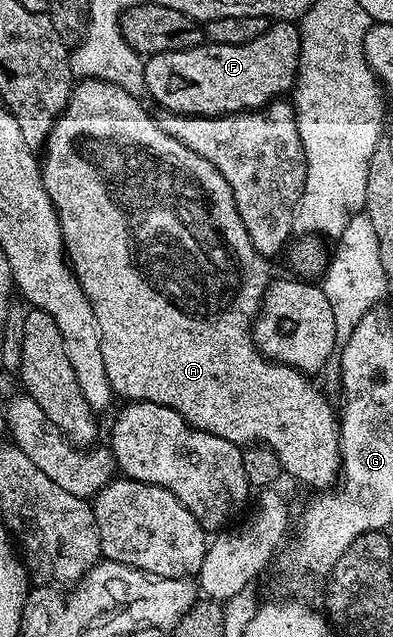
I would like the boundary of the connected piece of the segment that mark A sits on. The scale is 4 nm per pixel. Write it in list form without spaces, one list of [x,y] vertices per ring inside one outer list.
[[[97,78],[77,81],[66,108],[60,113],[60,119],[42,147],[40,167],[44,187],[60,221],[68,264],[86,300],[90,300],[94,316],[98,316],[98,328],[102,328],[102,361],[106,364],[106,376],[110,376],[113,395],[117,399],[124,398],[120,400],[153,402],[174,408],[174,412],[178,412],[178,416],[186,419],[195,430],[222,436],[222,440],[230,440],[235,446],[247,448],[259,444],[278,456],[280,469],[287,477],[289,474],[302,485],[313,486],[313,491],[329,491],[337,485],[340,476],[340,424],[333,403],[332,406],[328,403],[327,396],[312,383],[315,381],[309,375],[265,358],[252,341],[252,324],[260,313],[260,305],[264,302],[264,293],[270,281],[269,259],[263,258],[252,247],[250,232],[246,232],[246,224],[242,224],[242,216],[238,216],[234,196],[226,180],[222,180],[222,172],[218,172],[210,160],[202,160],[198,152],[190,152],[186,144],[167,134],[159,121],[148,115],[147,108],[140,101],[137,95],[126,92],[126,88],[118,88],[118,84]]]

